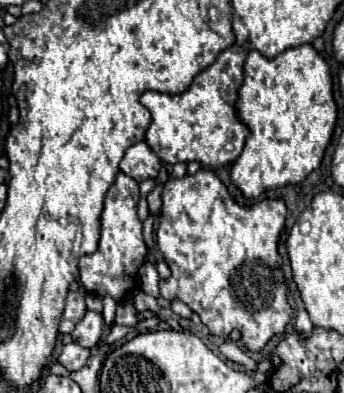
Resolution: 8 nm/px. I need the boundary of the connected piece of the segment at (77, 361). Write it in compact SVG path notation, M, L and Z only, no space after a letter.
M68 343L68 345L62 347L62 351L56 357L56 361L62 363L72 373L72 371L80 371L84 367L84 363L88 361L88 357L90 357L90 351L88 349L80 347L76 343Z

